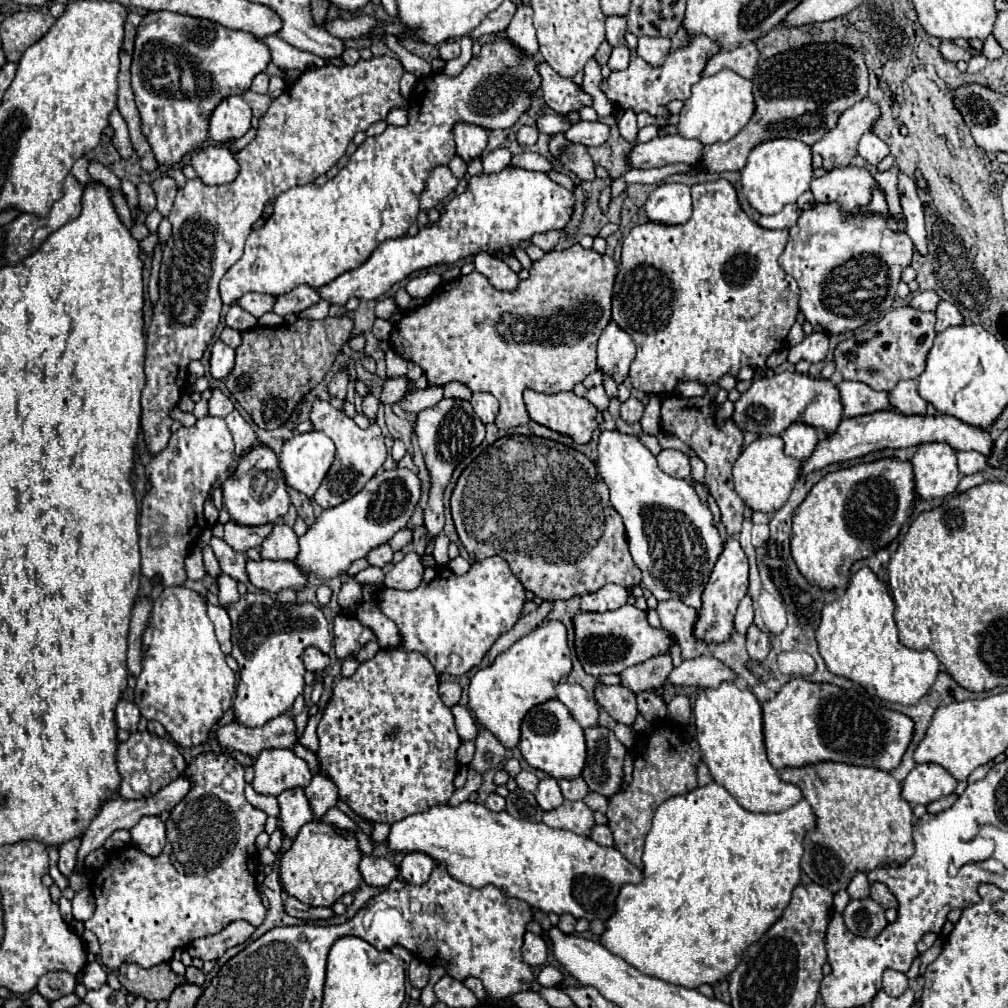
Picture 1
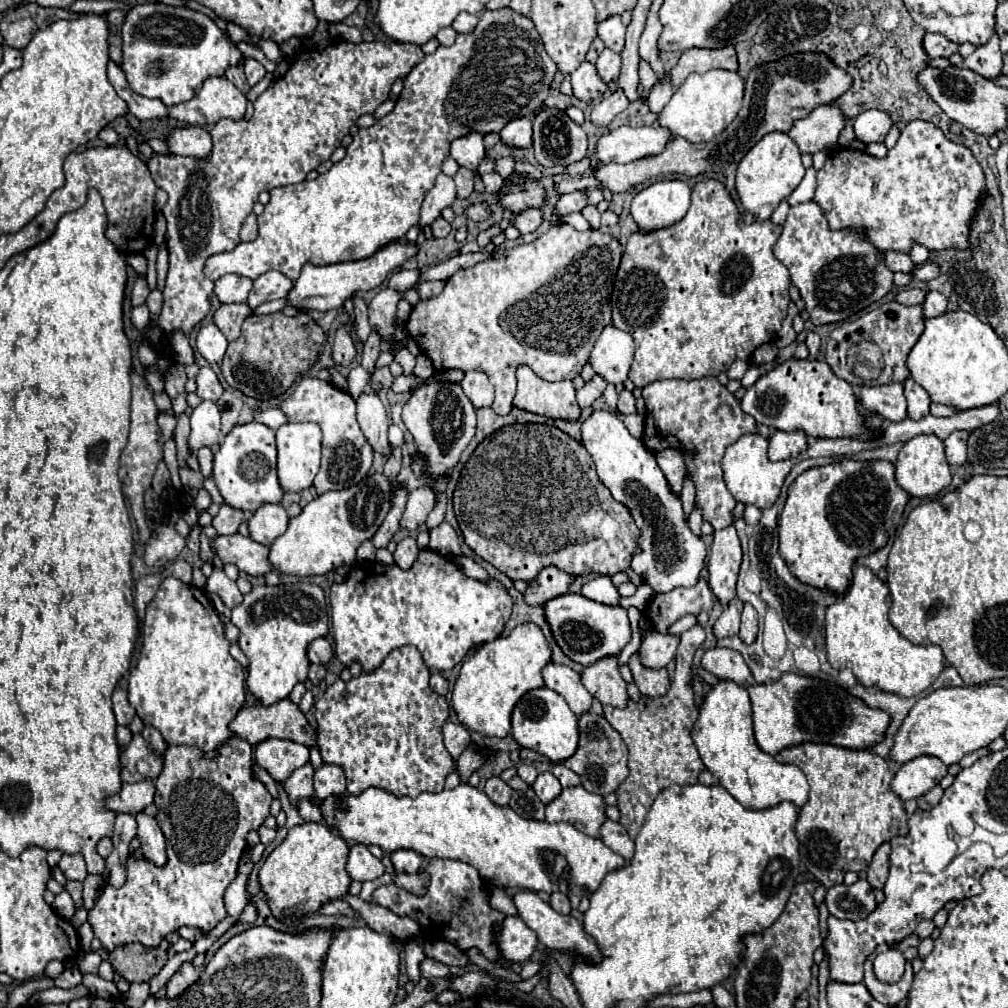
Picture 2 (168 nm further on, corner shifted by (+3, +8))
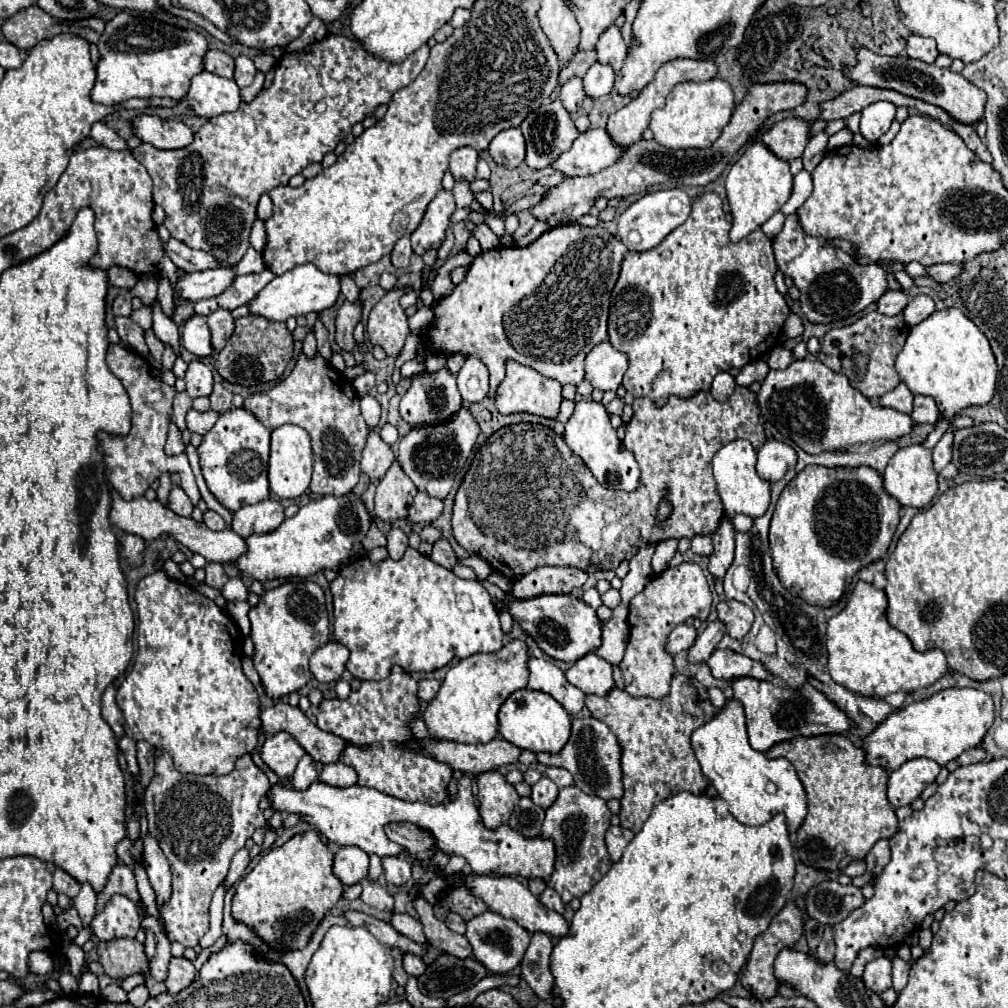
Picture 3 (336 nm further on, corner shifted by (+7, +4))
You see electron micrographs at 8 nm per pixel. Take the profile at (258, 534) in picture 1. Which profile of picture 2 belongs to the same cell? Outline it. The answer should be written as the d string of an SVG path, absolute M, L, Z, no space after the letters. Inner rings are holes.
M222 504L220 512L212 520L212 526L216 528L218 534L232 534L232 532L238 532L238 526L242 520L244 520L244 512L236 510L228 504Z

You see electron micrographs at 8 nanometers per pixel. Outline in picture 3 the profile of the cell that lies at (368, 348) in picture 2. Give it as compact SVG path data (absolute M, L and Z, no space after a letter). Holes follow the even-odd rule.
M368 370L366 374L360 374L356 380L354 380L354 390L356 390L356 394L358 396L366 396L368 394L368 390L372 388L376 384L376 378L374 378L374 374Z

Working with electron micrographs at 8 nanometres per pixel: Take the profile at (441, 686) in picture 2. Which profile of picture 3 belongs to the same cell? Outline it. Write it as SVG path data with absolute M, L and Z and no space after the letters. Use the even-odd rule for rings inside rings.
M424 678L418 682L418 698L420 700L426 700L426 702L434 700L438 690L440 690L440 682L434 678Z

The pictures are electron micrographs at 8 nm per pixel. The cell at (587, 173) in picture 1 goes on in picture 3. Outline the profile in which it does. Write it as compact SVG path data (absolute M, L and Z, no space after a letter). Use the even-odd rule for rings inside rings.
M556 98L548 104L542 104L536 112L530 112L526 116L526 120L520 124L520 128L522 128L524 138L526 138L526 164L530 168L552 166L552 160L556 160L556 156L560 156L562 152L568 152L568 148L572 148L576 136L580 136L580 132L576 130L570 114L562 106L560 98Z

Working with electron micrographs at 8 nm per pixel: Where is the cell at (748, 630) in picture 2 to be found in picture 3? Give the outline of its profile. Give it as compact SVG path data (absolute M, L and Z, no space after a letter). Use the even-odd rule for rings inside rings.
M736 600L720 602L718 604L718 618L726 624L728 634L736 640L742 640L750 632L752 622L754 622L752 610L746 604L736 602Z

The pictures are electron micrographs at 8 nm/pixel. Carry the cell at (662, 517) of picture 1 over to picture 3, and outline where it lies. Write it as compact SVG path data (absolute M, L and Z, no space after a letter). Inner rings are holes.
M592 400L576 402L576 410L572 418L566 422L564 440L574 454L582 458L582 462L590 468L594 478L608 490L624 490L634 492L640 486L640 468L634 460L634 454L622 448L622 440L610 424L608 412L604 404Z

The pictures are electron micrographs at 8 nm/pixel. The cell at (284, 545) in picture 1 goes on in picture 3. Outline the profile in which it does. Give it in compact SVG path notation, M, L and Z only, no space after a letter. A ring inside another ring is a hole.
M262 500L252 506L242 506L234 512L232 530L242 538L252 534L274 532L284 522L284 506L278 500Z

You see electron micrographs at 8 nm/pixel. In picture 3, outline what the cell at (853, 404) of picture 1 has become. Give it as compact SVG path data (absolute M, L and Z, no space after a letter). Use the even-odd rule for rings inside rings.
M898 384L892 392L884 394L878 400L878 404L886 406L886 408L896 408L898 412L904 412L904 414L910 414L912 412L912 398L914 398L914 394L908 390L908 386Z

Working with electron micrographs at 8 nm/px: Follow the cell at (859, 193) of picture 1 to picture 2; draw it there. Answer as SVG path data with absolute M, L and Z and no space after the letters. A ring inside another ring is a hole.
M912 120L902 130L896 146L890 148L884 158L874 158L866 152L848 148L830 152L826 164L818 170L818 190L812 200L824 210L830 230L866 230L866 240L874 248L908 254L914 244L922 244L930 252L970 248L970 224L984 198L984 172L972 152L964 144L948 140L936 124L928 120Z

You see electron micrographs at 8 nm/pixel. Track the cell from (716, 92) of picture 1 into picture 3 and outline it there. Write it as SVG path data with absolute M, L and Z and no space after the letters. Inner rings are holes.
M712 78L706 82L680 82L674 86L670 96L666 98L666 106L652 112L650 130L654 132L654 140L666 148L708 148L722 132L722 128L730 122L734 110L734 92L726 80Z

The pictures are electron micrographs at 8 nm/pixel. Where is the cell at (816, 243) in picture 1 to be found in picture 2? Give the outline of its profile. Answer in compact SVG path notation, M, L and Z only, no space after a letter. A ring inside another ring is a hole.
M804 202L790 208L790 214L782 226L782 234L774 244L774 254L790 270L792 284L798 286L800 296L806 302L806 312L810 314L810 320L816 326L842 322L884 298L892 288L894 274L884 264L884 252L868 244L868 240L864 240L864 232L856 232L850 228L830 230L828 222L824 220L824 210L816 202Z

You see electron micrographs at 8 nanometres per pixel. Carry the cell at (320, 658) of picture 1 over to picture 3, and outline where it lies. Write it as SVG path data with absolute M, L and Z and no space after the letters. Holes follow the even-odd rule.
M328 642L328 644L320 646L310 656L310 672L320 682L338 680L340 674L344 672L344 664L348 660L348 654L350 652L346 646L342 646L338 642Z

